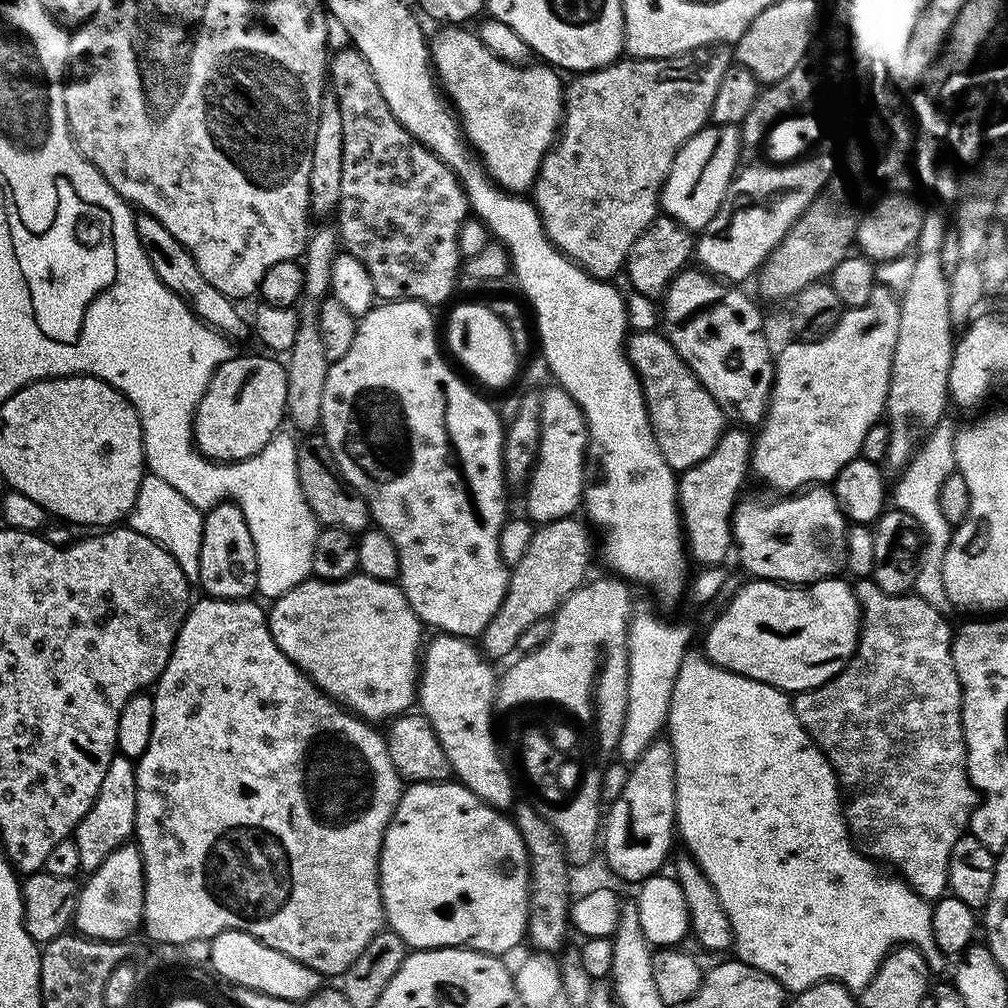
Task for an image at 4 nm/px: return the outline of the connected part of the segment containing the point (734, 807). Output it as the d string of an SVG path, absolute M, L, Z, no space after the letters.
M692 650L685 655L678 670L678 678L674 678L666 725L666 738L672 744L676 771L675 831L679 839L680 836L684 839L684 844L688 847L685 848L687 855L695 858L706 878L710 878L718 898L722 898L722 910L726 910L732 923L734 952L738 959L778 978L781 986L792 994L820 984L823 980L834 980L838 984L844 984L849 990L863 990L870 978L874 978L885 956L897 946L919 948L926 958L929 973L942 971L946 957L942 950L938 950L938 942L934 942L932 904L923 900L899 875L887 876L883 872L885 869L877 861L865 856L856 847L852 837L848 835L840 783L836 780L830 762L821 754L820 747L813 742L812 735L804 729L802 722L798 722L789 693L781 692L769 684L727 672L712 663L707 656L696 652Z

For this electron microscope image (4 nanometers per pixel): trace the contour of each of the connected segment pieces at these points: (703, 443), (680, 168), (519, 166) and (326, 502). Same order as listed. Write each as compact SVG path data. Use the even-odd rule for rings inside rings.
M656 330L633 331L627 337L626 351L628 361L640 379L644 404L648 408L648 420L652 424L652 433L658 442L662 458L666 458L668 465L677 473L685 472L702 462L708 457L710 450L718 446L726 431L724 412L676 353L667 335Z
M734 124L705 126L695 132L678 150L670 166L670 174L660 188L660 203L663 215L674 218L683 228L699 230L705 228L718 214L728 185L738 171L740 160L740 128Z
M444 26L436 37L431 37L430 63L434 75L459 119L465 141L483 164L488 177L506 192L527 193L527 188L537 183L544 155L558 139L564 114L565 85L562 80L560 84L561 73L544 62L528 62L521 66L504 61L482 44L475 31L468 30L464 26Z
M308 434L297 443L296 465L298 466L298 486L302 490L302 498L306 498L310 510L323 527L346 530L353 534L363 534L369 531L372 515L368 504L362 498L362 494L358 494L358 490L354 490L354 486L350 486L350 482L346 482L323 435Z

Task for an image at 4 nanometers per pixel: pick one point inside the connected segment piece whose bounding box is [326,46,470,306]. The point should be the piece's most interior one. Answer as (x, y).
(401, 208)

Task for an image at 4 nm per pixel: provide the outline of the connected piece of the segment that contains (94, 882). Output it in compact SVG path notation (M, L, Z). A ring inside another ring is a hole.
M125 846L114 850L96 872L87 877L76 900L74 928L79 935L92 940L123 941L124 936L141 927L144 919L144 863L140 850Z

